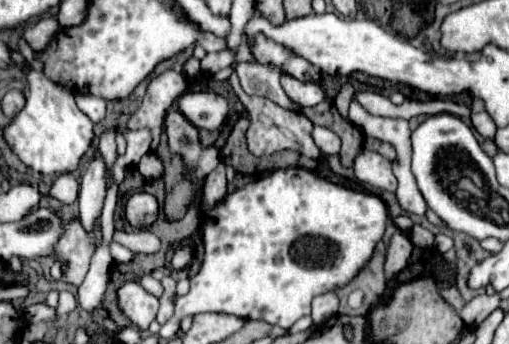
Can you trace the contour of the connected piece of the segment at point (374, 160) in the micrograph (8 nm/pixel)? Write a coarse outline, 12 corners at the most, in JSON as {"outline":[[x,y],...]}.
{"outline":[[363,149],[353,161],[361,183],[397,189],[391,161]]}

